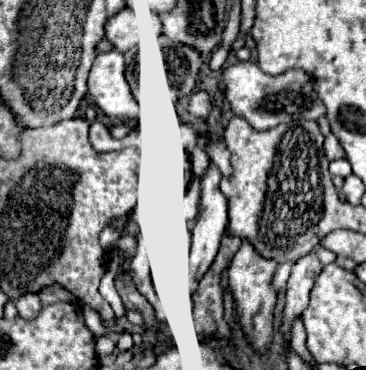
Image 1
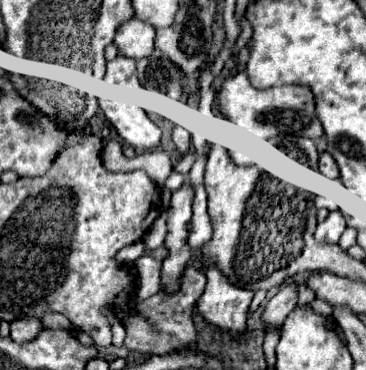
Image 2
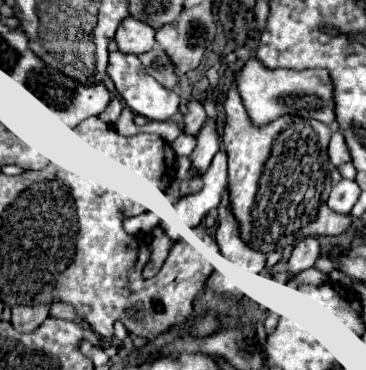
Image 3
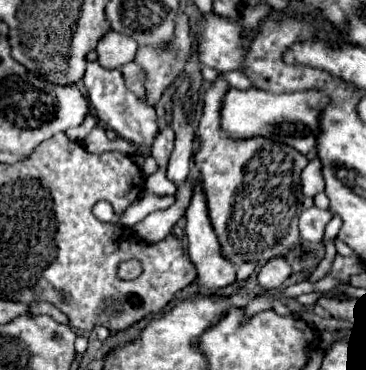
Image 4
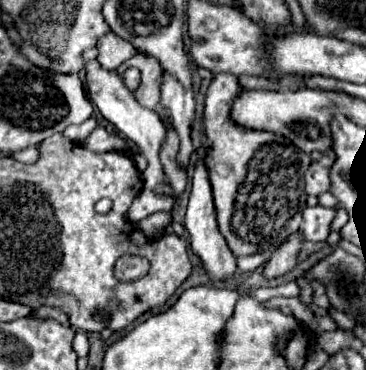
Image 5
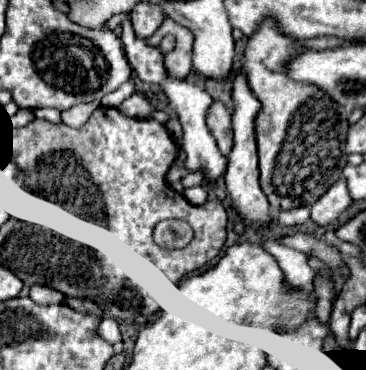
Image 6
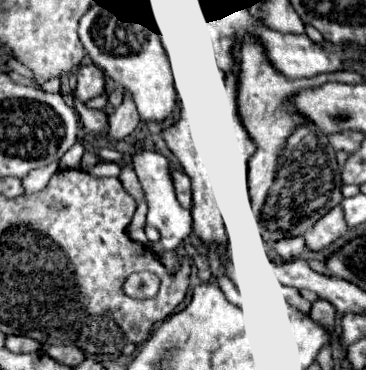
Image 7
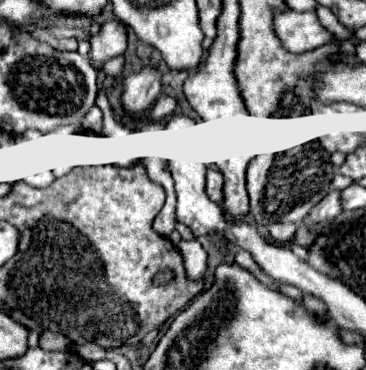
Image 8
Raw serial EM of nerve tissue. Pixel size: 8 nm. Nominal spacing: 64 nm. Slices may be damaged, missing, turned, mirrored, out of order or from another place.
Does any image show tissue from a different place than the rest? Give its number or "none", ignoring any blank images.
none

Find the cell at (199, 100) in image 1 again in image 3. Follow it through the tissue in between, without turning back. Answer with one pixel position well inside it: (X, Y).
(193, 122)

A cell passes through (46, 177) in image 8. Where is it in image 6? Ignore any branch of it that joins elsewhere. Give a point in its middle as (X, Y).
(48, 114)

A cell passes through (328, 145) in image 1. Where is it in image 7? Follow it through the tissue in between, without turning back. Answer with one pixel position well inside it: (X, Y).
(360, 169)

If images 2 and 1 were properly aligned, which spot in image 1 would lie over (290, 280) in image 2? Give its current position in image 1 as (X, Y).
(316, 242)

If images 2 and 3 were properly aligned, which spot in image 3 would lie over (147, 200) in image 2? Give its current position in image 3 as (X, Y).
(163, 160)

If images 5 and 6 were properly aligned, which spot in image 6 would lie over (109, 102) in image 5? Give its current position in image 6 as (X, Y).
(147, 67)

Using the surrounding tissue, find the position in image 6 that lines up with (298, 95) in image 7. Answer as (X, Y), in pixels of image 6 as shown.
(318, 57)

